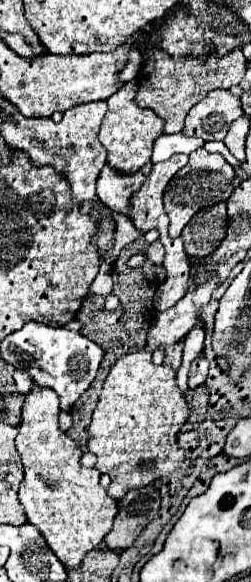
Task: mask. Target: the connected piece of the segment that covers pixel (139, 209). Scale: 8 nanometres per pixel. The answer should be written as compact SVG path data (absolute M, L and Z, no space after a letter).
M174 154L172 158L154 164L146 184L134 194L132 200L132 212L130 220L138 230L150 230L156 228L160 232L162 244L172 242L168 236L168 216L162 206L162 194L166 184L172 180L172 176L188 164L188 154Z

